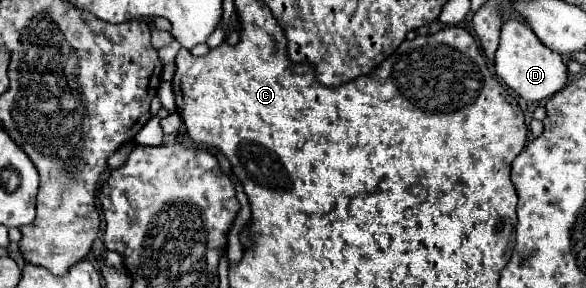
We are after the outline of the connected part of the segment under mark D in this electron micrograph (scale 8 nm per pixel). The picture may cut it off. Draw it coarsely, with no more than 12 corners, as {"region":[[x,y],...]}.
{"region":[[507,19],[495,73],[527,101],[567,83],[563,57]]}

